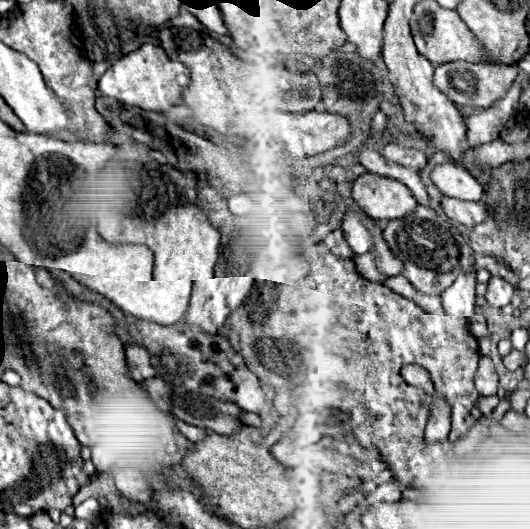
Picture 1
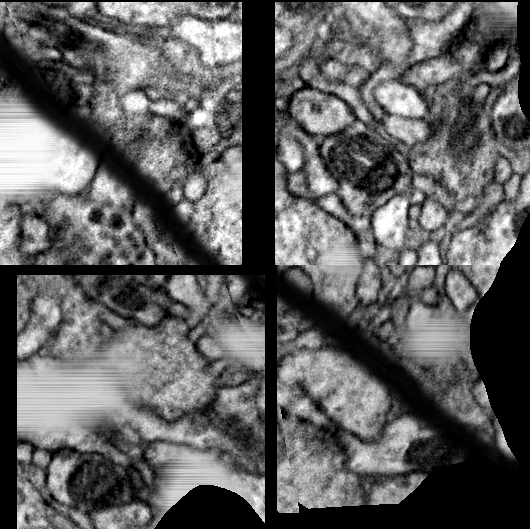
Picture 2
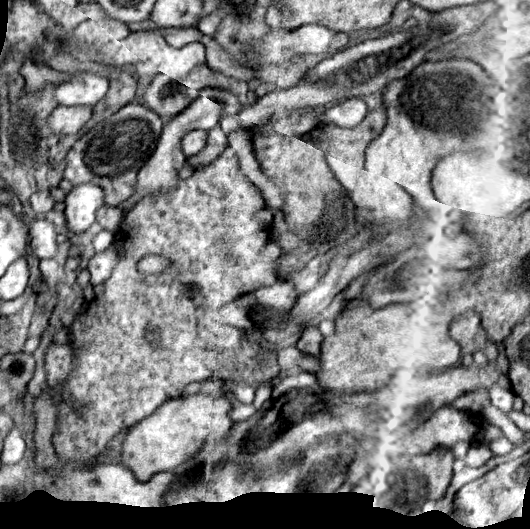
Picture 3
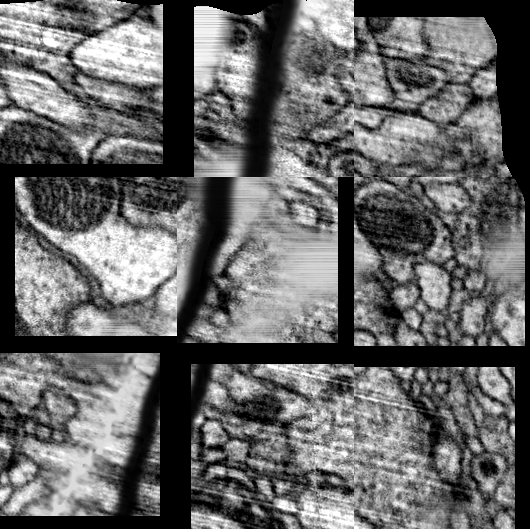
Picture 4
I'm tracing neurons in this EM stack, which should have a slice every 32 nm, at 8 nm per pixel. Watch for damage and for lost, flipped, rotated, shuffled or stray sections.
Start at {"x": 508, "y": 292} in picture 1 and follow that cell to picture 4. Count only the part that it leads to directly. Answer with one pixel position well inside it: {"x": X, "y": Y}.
{"x": 476, "y": 282}

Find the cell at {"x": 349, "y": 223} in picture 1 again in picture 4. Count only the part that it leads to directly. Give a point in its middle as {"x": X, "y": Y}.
{"x": 305, "y": 215}

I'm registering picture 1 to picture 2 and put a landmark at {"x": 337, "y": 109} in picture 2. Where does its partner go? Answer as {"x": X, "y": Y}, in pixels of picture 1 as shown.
{"x": 397, "y": 193}

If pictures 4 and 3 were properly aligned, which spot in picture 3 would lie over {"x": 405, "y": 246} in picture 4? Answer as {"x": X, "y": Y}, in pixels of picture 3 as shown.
{"x": 110, "y": 169}

